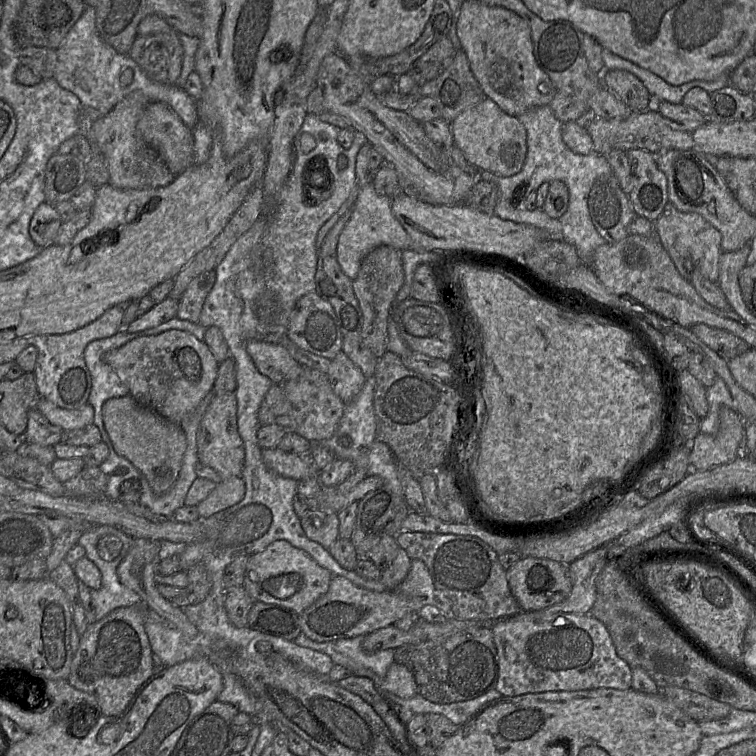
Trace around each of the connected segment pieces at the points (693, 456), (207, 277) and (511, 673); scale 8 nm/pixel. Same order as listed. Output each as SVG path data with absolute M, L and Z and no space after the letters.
M727 406L719 410L719 430L715 435L699 433L690 443L690 470L705 471L734 461L744 453L745 420Z
M210 270L194 278L181 298L176 317L199 323L204 301L216 282L216 271Z
M521 611L491 626L498 656L499 676L495 690L503 696L548 691L579 691L596 688L628 690L632 668L621 659L605 625L591 614L558 613L551 620L534 620L533 611Z

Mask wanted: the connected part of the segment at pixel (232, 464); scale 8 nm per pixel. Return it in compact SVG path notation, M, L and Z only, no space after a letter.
M234 392L216 394L204 413L197 432L199 462L213 468L223 479L239 477L245 450L237 426L237 400Z

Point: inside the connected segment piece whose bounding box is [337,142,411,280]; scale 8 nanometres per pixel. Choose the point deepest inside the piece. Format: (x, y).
(372, 224)

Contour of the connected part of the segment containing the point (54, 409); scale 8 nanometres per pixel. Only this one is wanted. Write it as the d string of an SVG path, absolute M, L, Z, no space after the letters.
M40 397L37 408L51 424L62 430L80 429L94 421L94 408L89 403L77 409L65 409Z

